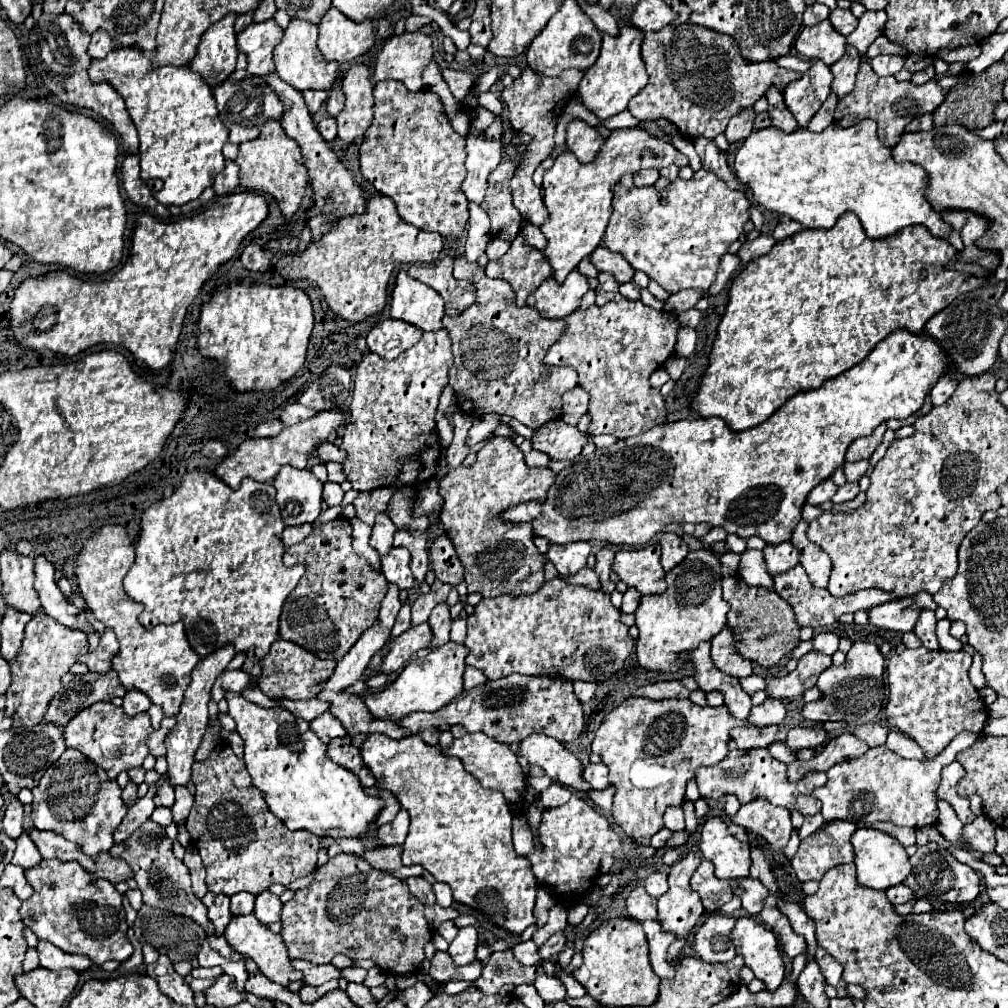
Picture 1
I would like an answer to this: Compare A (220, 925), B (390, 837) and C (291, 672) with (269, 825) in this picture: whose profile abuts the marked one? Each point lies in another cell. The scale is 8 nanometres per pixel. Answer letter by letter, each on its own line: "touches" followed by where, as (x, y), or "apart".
A: touches (219, 893)
B: apart
C: apart

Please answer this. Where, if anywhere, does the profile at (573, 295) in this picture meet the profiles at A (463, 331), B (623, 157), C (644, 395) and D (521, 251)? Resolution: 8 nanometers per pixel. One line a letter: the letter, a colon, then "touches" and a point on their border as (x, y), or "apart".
A: touches (541, 315)
B: touches (565, 278)
C: touches (571, 312)
D: touches (536, 289)

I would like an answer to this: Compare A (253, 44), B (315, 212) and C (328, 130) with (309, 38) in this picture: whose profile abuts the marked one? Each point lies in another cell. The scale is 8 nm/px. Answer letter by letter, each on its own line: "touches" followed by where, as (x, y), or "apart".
A: touches (273, 50)
B: touches (287, 83)
C: apart

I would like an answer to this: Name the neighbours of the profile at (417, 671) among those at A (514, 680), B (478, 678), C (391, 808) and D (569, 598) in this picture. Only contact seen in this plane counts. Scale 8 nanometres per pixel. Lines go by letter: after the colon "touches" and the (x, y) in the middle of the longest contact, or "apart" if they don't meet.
A: touches (434, 711)
B: touches (462, 677)
C: apart
D: touches (466, 655)

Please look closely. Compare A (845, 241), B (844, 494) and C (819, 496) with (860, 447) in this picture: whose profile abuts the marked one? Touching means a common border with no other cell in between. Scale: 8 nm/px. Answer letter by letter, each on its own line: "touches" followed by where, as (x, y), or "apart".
A: apart
B: apart
C: apart

